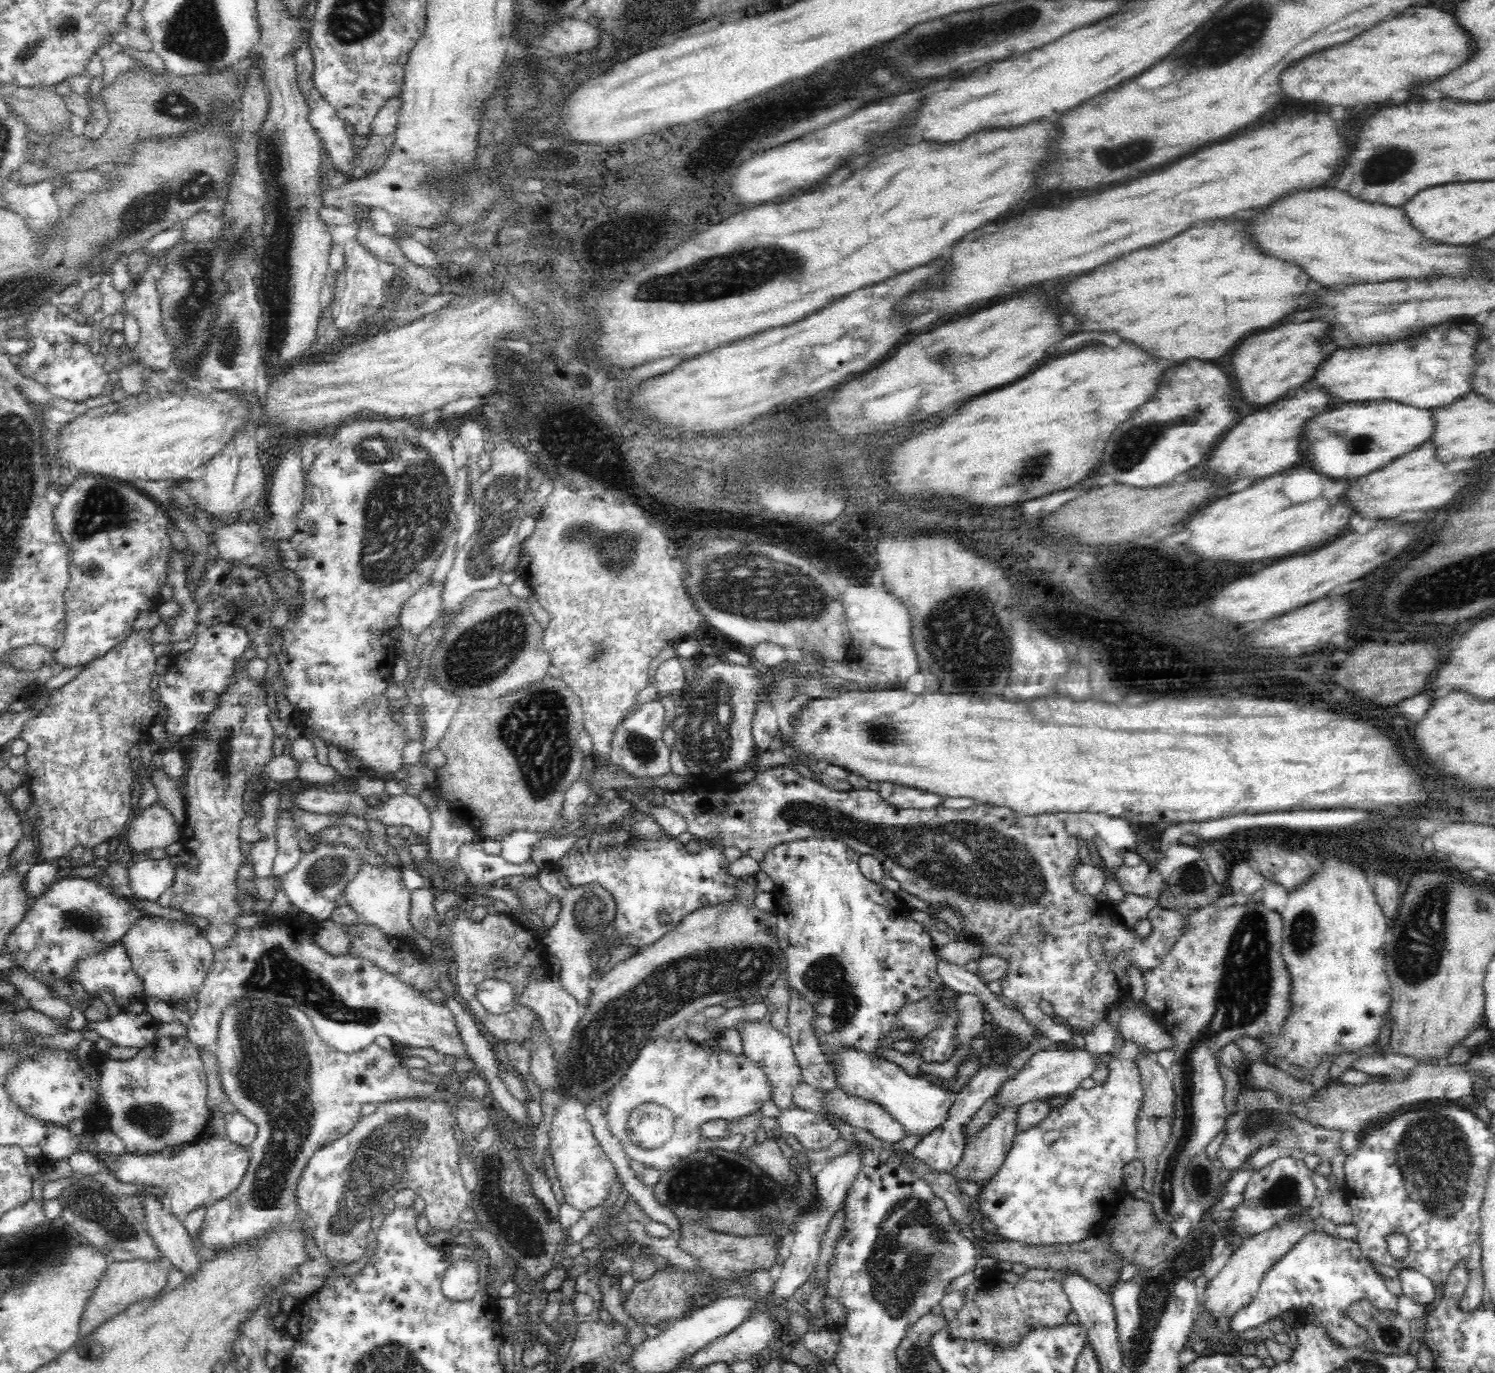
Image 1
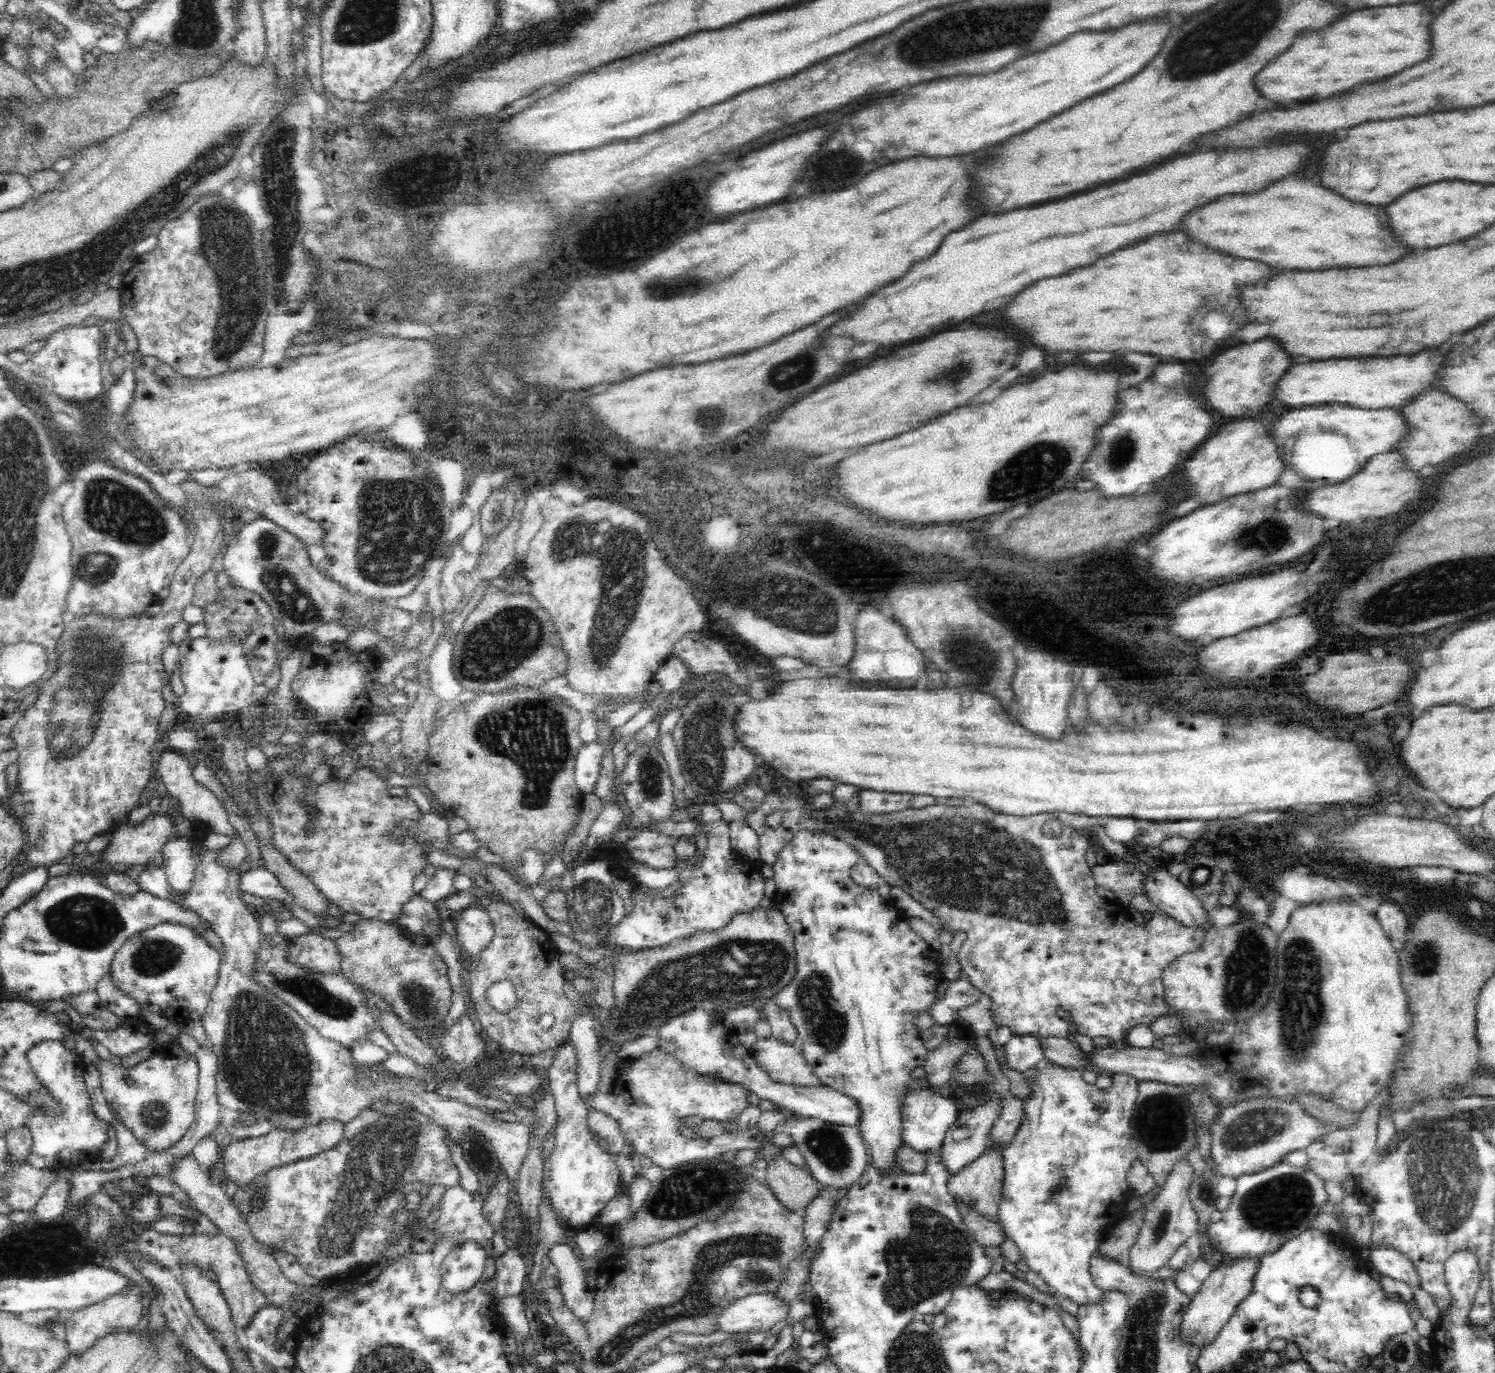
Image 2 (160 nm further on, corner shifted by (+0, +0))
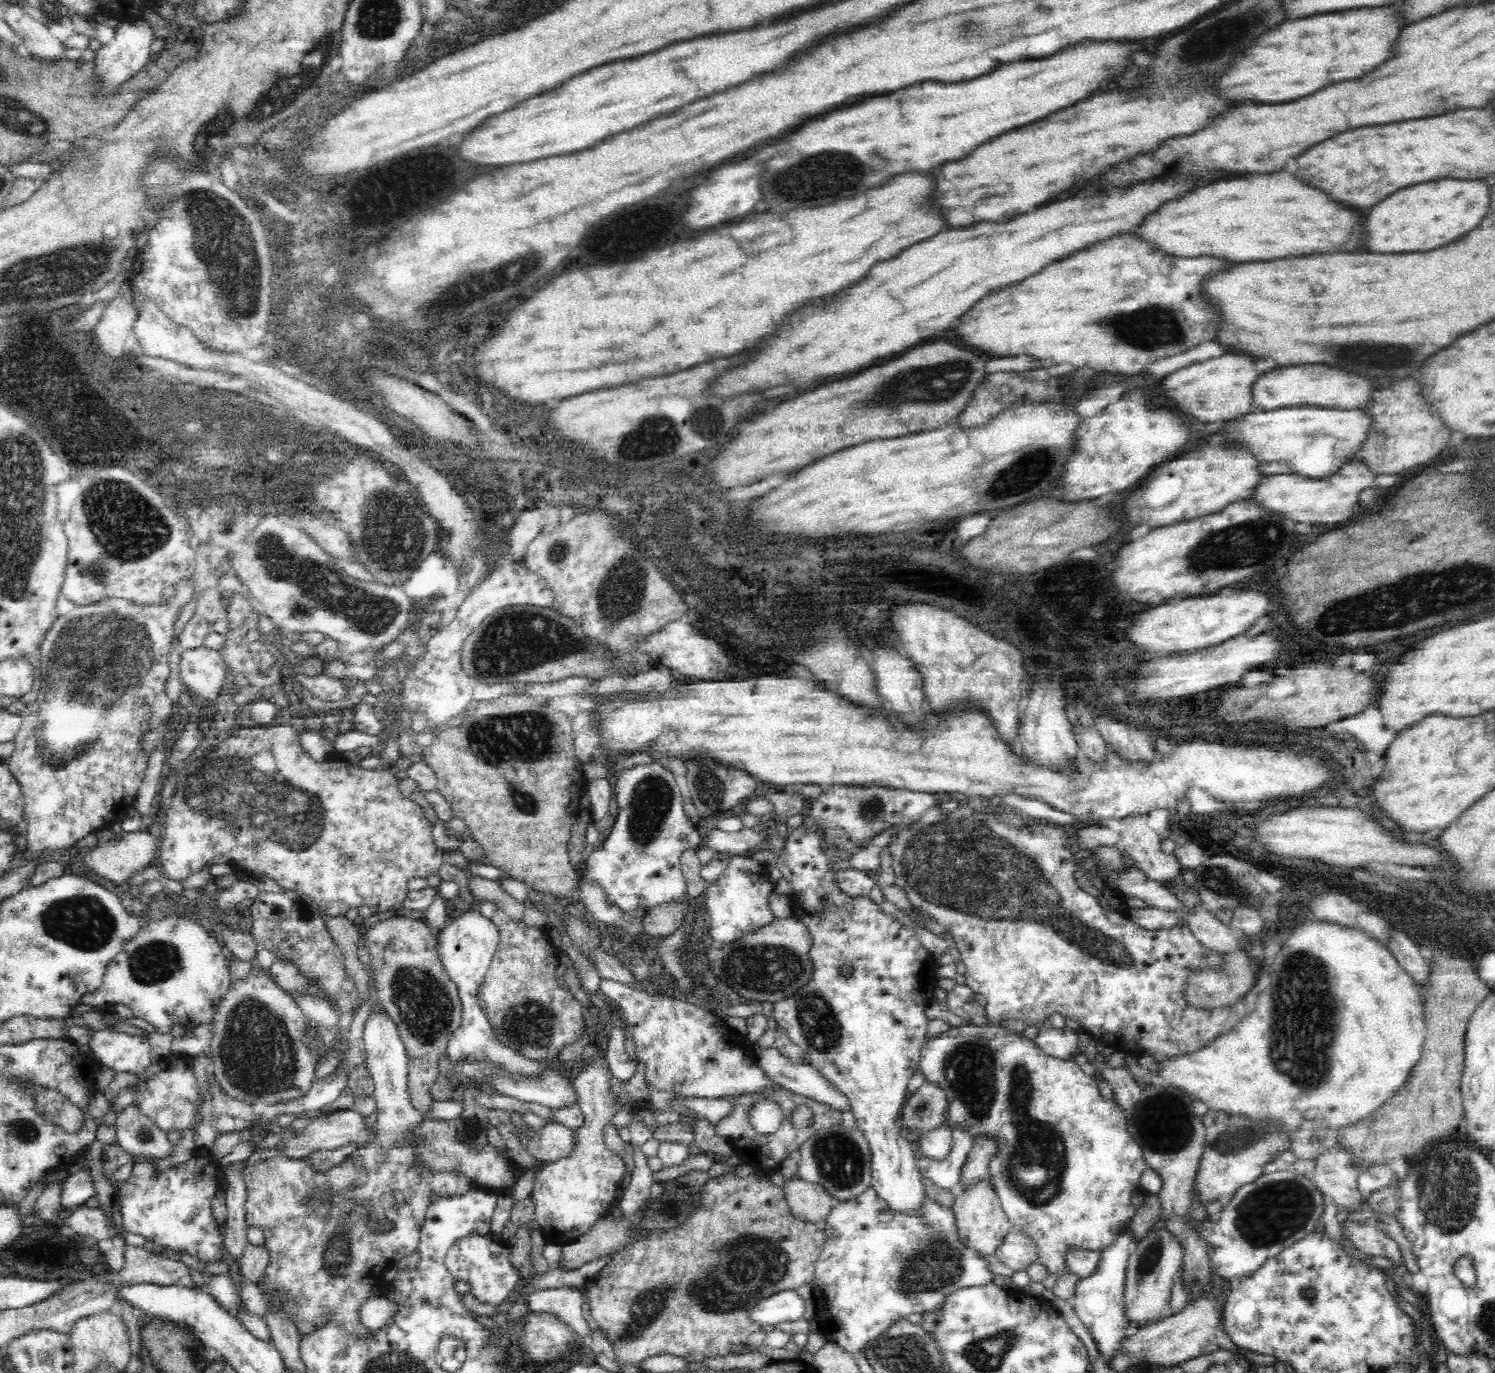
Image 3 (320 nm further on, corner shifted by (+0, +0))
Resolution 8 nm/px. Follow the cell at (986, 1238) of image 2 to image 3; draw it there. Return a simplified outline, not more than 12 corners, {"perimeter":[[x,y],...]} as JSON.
{"perimeter":[[1018,1231],[995,1257],[1014,1272],[1040,1263],[1034,1241]]}

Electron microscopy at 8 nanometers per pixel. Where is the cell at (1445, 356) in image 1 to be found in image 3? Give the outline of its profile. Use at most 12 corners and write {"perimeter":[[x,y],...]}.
{"perimeter":[[1322,364],[1274,368],[1253,408],[1362,409],[1370,380]]}

